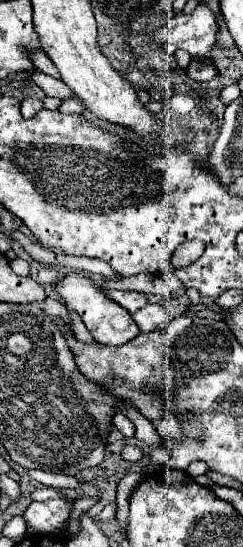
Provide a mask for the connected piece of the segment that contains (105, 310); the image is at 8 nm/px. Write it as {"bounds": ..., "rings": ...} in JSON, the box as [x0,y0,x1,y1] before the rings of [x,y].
{"bounds":[55,273,141,345],"rings":[[[85,273],[65,275],[61,281],[55,283],[55,291],[57,291],[59,299],[63,299],[65,307],[73,309],[81,317],[81,321],[85,323],[85,327],[89,329],[93,339],[101,345],[125,345],[127,341],[131,341],[133,337],[137,337],[141,333],[137,323],[133,321],[133,317],[121,305],[115,305],[115,301],[109,299],[105,295],[105,291],[101,287],[97,287],[93,283],[93,279]]]}

